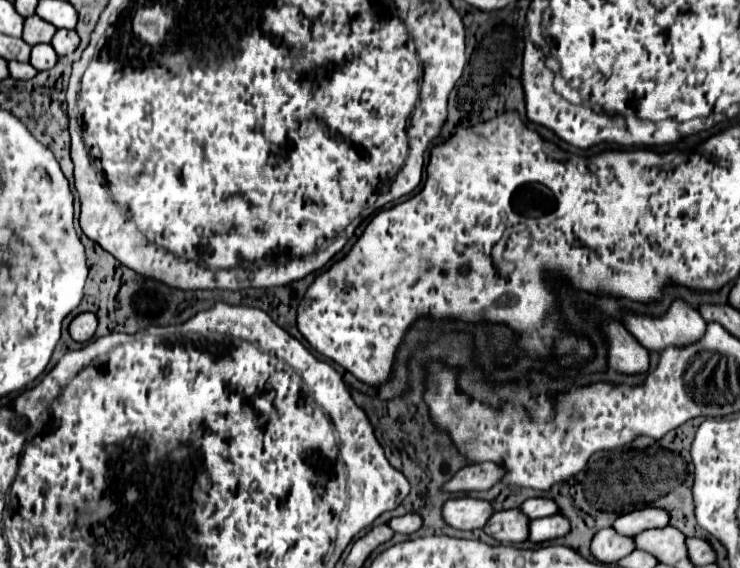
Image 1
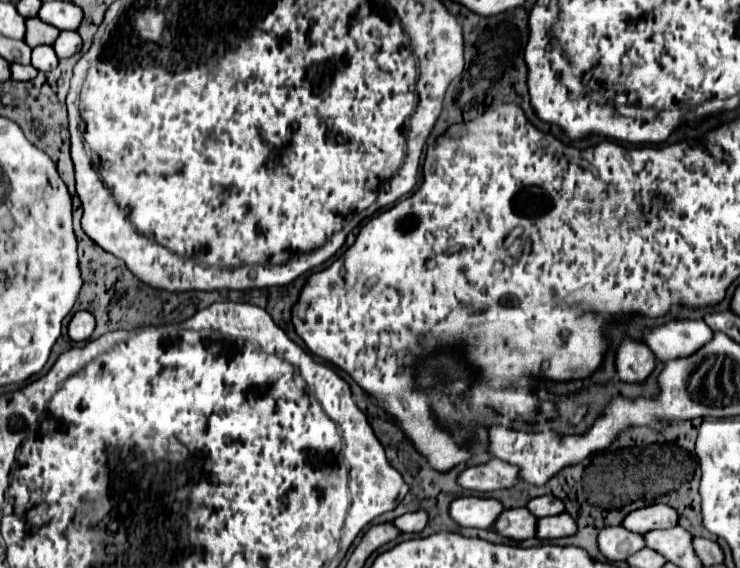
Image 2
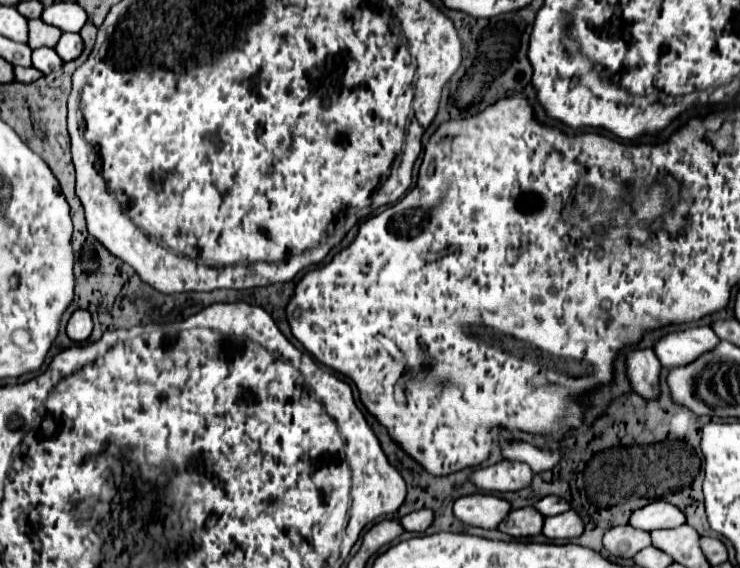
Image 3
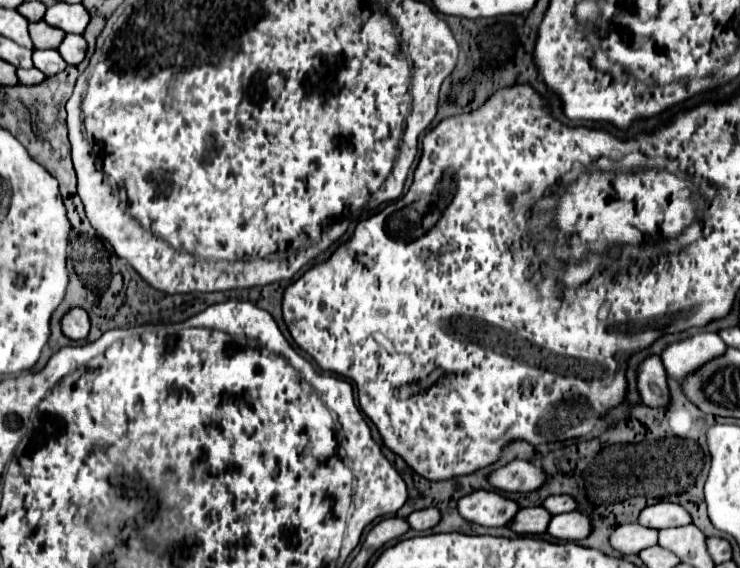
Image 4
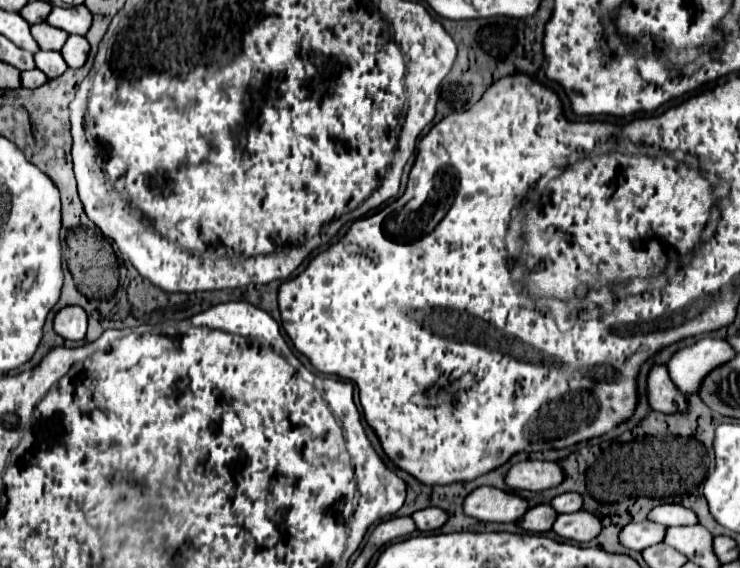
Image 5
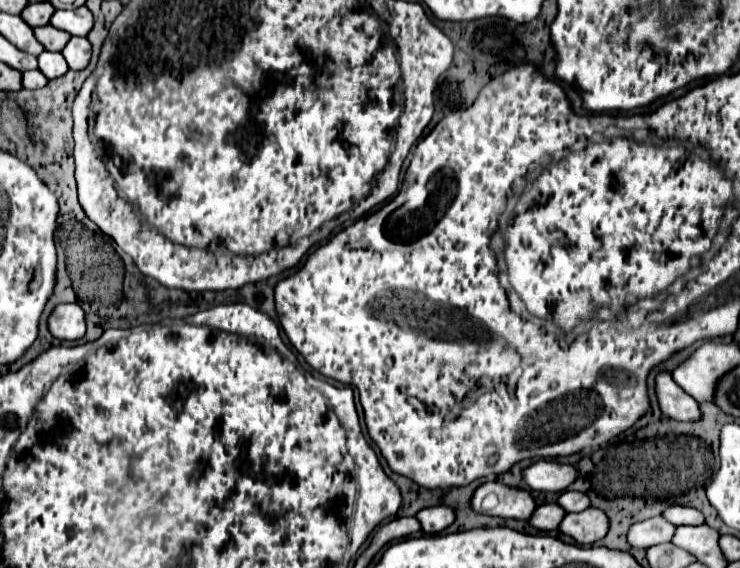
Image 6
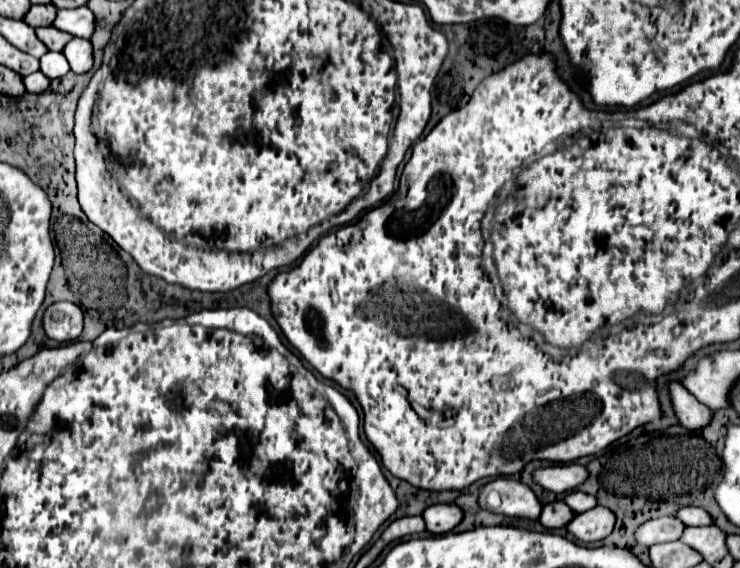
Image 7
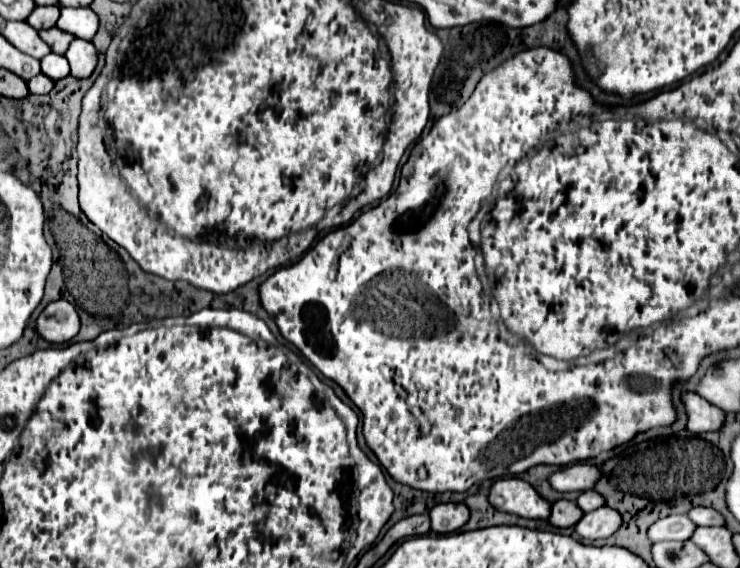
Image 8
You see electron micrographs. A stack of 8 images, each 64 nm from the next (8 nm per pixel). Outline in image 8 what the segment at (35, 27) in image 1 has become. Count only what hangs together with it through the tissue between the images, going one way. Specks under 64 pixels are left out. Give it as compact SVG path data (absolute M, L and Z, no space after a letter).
M60 28L40 30L38 34L40 34L40 38L50 46L50 50L52 50L52 52L56 52L56 54L64 54L64 52L66 52L66 48L68 48L68 44L74 40L74 36L72 36L72 34L62 32Z

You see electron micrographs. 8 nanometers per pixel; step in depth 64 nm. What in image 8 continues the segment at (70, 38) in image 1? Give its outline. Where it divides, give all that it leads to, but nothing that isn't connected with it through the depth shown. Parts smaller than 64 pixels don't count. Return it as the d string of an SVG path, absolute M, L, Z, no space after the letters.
M74 38L64 56L70 62L70 74L76 78L88 78L96 68L96 48L88 40Z

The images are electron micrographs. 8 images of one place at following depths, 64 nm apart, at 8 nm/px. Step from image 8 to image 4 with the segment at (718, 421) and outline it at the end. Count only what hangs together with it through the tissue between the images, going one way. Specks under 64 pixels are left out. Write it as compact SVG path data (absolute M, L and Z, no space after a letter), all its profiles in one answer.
M652 354L638 364L636 384L638 384L638 392L640 392L640 398L644 404L658 408L668 402L666 370L660 362L660 356Z

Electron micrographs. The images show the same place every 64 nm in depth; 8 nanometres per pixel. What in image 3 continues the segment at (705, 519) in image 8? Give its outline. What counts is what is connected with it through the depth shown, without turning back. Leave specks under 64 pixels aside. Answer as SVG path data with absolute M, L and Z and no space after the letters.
M656 500L656 502L632 512L628 524L650 532L656 528L678 528L684 524L684 520L686 520L684 514L676 506L672 506L664 500Z

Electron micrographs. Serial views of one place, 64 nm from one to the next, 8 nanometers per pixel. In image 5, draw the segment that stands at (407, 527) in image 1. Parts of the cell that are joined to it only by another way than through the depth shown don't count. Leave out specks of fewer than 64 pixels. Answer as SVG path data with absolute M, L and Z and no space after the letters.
M424 508L414 512L412 520L420 532L432 532L446 522L446 512L440 508Z

